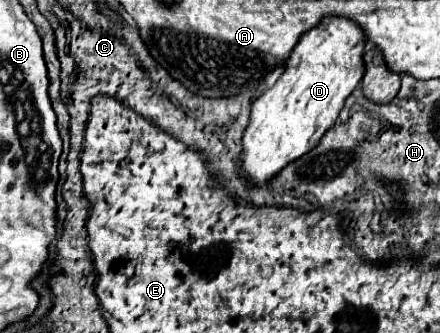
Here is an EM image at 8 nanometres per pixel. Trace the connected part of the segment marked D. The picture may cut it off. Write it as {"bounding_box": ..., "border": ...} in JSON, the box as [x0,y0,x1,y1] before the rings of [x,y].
{"bounding_box":[240,16,366,184],"border":[[[324,16],[318,26],[300,36],[298,44],[294,46],[292,54],[284,64],[286,70],[280,76],[280,80],[262,96],[258,96],[252,104],[252,118],[242,138],[244,150],[240,156],[240,168],[248,178],[252,178],[258,184],[264,184],[284,166],[304,156],[320,142],[322,134],[332,126],[332,122],[336,122],[348,94],[354,92],[354,88],[360,84],[364,76],[364,46],[366,36],[362,28],[354,20],[348,20],[344,16]]]}

